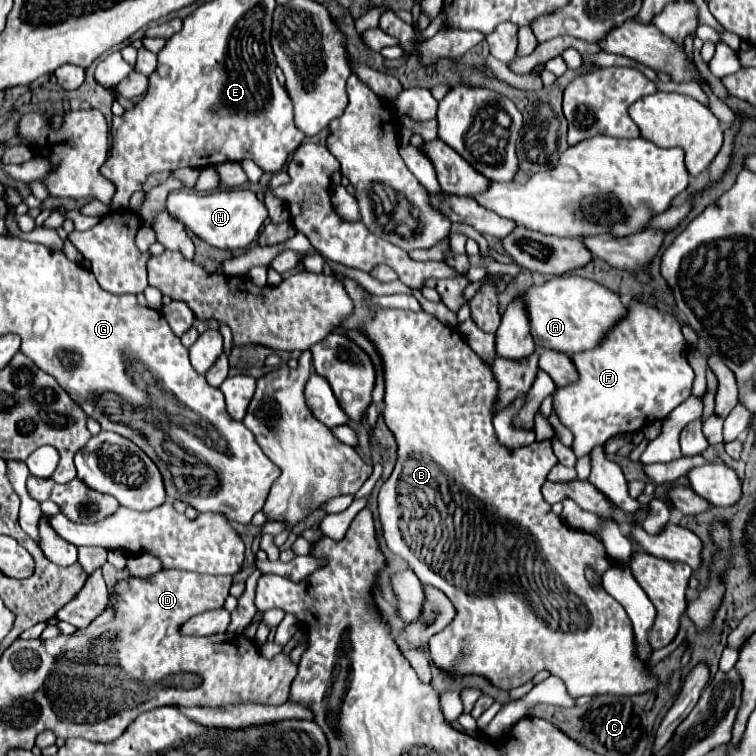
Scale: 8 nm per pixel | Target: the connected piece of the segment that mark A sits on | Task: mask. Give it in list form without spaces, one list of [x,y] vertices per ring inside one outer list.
[[[565,274],[559,278],[551,278],[541,286],[531,286],[521,296],[535,346],[565,354],[595,348],[611,330],[611,326],[625,316],[625,306],[615,292],[575,274]]]

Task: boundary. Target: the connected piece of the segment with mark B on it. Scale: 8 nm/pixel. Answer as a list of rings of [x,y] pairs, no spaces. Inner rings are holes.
[[[335,274],[335,278],[339,282],[343,282],[349,298],[355,302],[355,310],[351,314],[351,318],[343,320],[343,330],[359,330],[363,336],[367,336],[377,354],[381,356],[383,362],[383,380],[385,380],[385,408],[383,408],[383,420],[387,424],[387,428],[393,432],[395,440],[397,440],[397,462],[395,468],[391,472],[391,476],[383,482],[381,490],[379,490],[379,518],[381,518],[381,526],[383,526],[383,536],[385,542],[389,546],[391,552],[403,556],[409,566],[413,568],[413,572],[419,576],[421,582],[431,584],[439,590],[443,590],[447,594],[447,598],[455,604],[457,608],[457,616],[455,620],[437,636],[431,638],[431,660],[433,666],[439,668],[441,672],[449,674],[449,676],[483,676],[487,678],[493,686],[509,692],[513,688],[523,686],[525,682],[529,682],[537,672],[541,670],[549,670],[553,676],[559,676],[571,698],[579,698],[579,696],[597,696],[597,694],[619,694],[619,696],[627,696],[627,694],[641,694],[643,690],[651,690],[657,684],[657,678],[651,676],[645,670],[645,662],[641,662],[635,656],[635,646],[633,646],[633,630],[631,630],[631,620],[625,614],[623,606],[611,598],[609,594],[605,594],[605,590],[595,590],[591,588],[591,584],[585,580],[585,566],[591,564],[597,568],[599,574],[603,574],[611,560],[605,554],[603,544],[599,544],[599,540],[595,540],[593,536],[581,536],[583,532],[569,528],[561,516],[551,512],[551,506],[543,500],[541,496],[541,486],[549,474],[549,470],[557,464],[557,458],[553,454],[551,442],[535,442],[527,448],[515,448],[515,450],[507,450],[505,446],[501,446],[497,442],[497,436],[493,432],[493,424],[491,424],[491,408],[493,402],[497,400],[497,392],[499,386],[491,374],[491,366],[487,366],[463,340],[463,336],[455,330],[445,326],[443,322],[439,322],[435,316],[427,314],[427,312],[407,312],[407,310],[379,310],[379,306],[371,306],[371,302],[367,302],[367,298],[363,296],[363,288],[359,286],[359,282],[345,278],[343,274]],[[395,384],[405,384],[403,390],[395,396]]]

